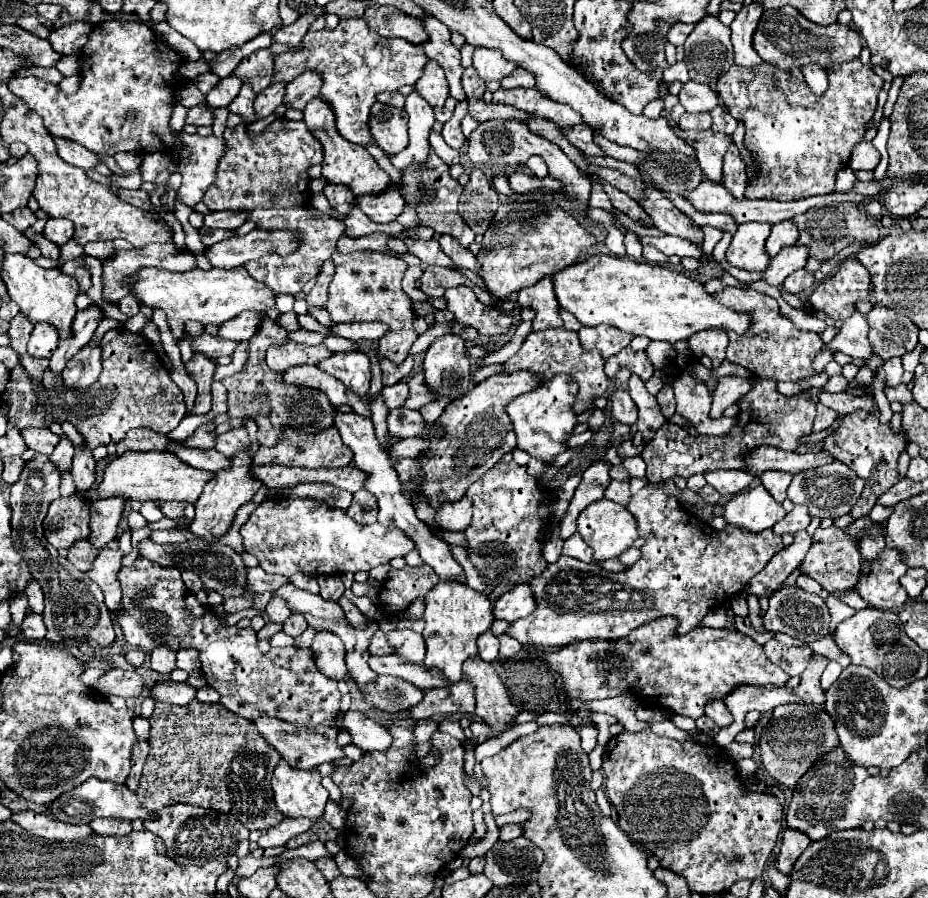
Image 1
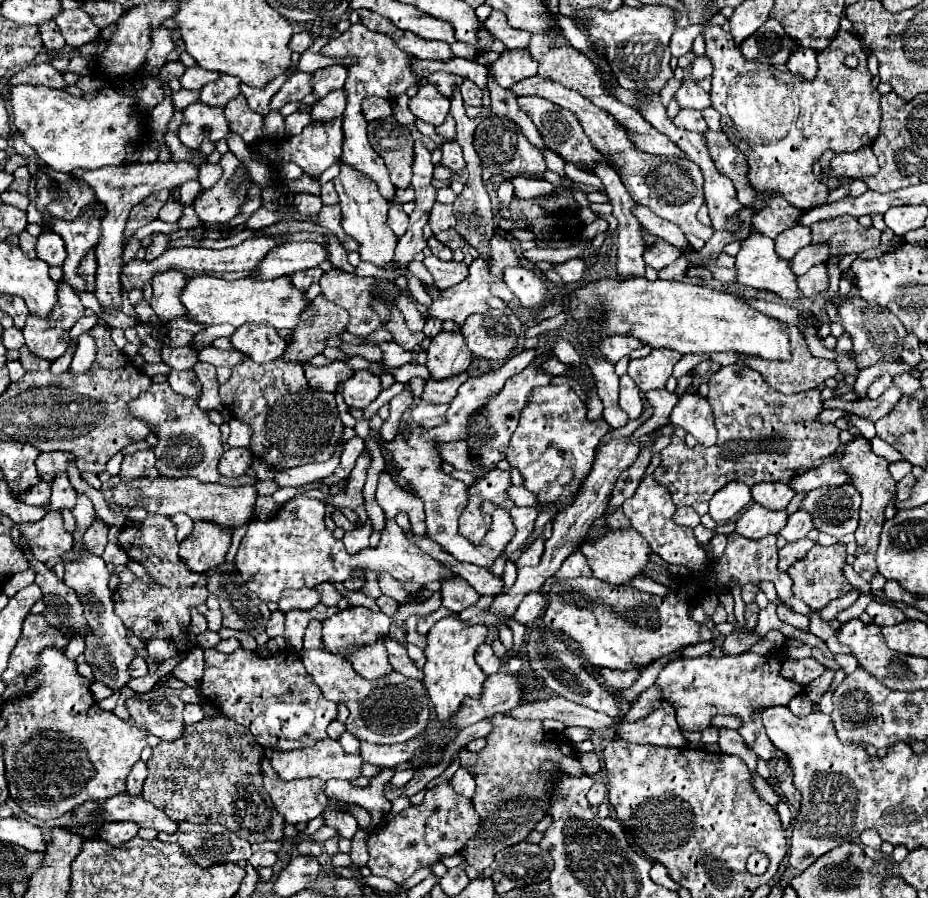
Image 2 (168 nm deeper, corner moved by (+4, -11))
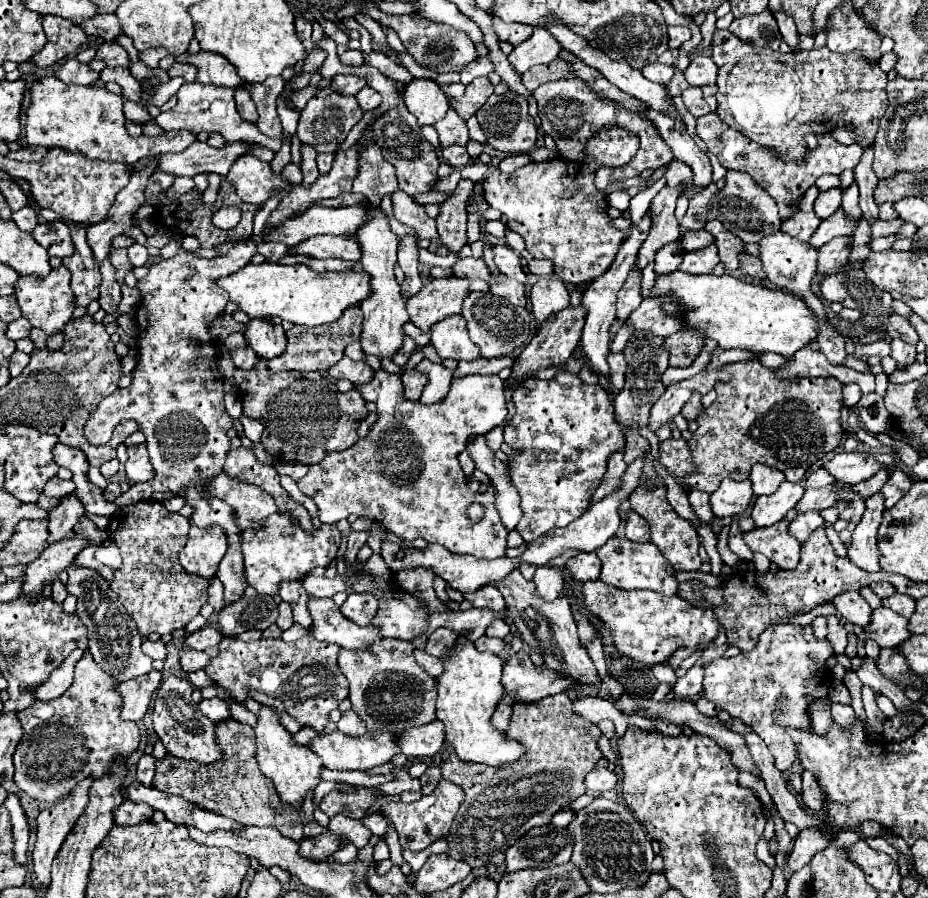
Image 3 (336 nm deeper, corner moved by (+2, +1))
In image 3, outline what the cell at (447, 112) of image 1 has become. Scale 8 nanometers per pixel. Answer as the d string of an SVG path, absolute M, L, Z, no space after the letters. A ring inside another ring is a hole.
M450 108L446 112L446 116L442 120L438 120L434 124L434 128L438 130L440 136L440 146L450 146L450 144L466 144L468 142L468 126L466 122L456 114L454 108Z

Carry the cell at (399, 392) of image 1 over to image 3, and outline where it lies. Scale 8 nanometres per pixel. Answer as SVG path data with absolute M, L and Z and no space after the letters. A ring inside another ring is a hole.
M410 370L406 374L402 374L402 384L404 384L404 396L408 400L420 400L420 394L426 386L428 378L416 370Z

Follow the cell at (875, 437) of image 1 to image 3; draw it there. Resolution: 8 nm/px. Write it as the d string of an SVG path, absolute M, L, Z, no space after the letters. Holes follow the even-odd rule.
M876 492L866 500L866 510L862 514L862 520L852 532L852 544L848 548L848 560L868 572L880 570L878 564L880 552L876 536L882 522L882 512L884 512L884 496L882 492Z

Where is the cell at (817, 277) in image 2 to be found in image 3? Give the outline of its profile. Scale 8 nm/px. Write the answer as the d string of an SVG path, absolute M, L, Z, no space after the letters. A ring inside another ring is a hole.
M838 238L838 240L830 240L828 244L824 244L822 248L818 248L818 274L826 276L826 274L836 274L842 270L842 266L848 260L848 242L850 238Z

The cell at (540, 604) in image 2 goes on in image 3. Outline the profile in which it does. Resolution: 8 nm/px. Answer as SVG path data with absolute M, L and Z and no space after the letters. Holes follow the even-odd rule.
M548 566L536 568L536 574L534 574L532 582L536 586L536 594L542 600L552 602L562 592L562 570L560 568L548 568Z

